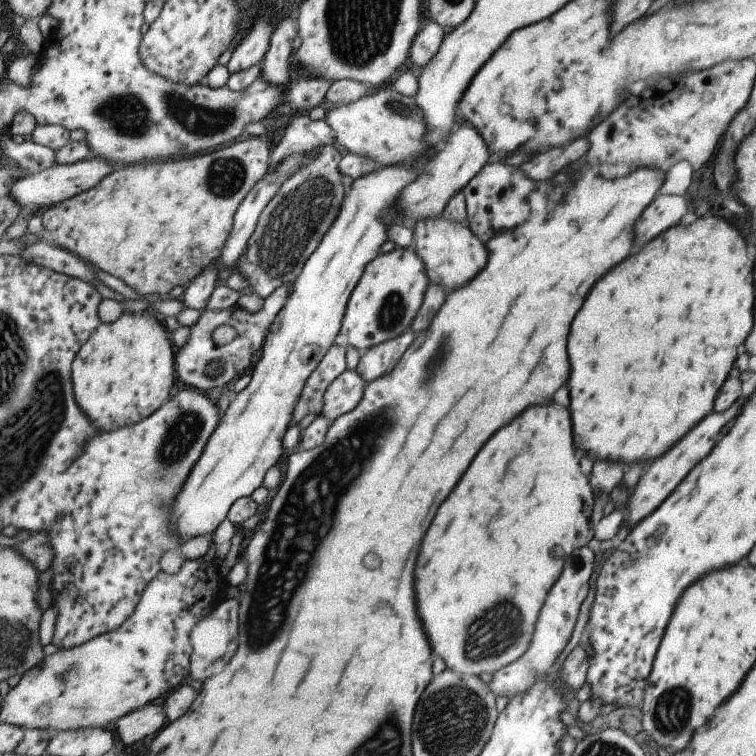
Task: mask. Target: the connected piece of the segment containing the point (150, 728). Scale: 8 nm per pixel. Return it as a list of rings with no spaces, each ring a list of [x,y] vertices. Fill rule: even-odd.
[[[163,701],[151,702],[126,716],[117,720],[116,730],[119,737],[127,744],[135,744],[143,738],[147,738],[149,734],[159,732],[161,728],[165,728],[167,724],[167,716],[165,716],[165,708]]]

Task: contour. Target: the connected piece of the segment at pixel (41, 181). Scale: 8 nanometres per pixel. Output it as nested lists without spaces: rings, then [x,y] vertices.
[[[95,157],[93,160],[85,160],[73,165],[56,165],[43,172],[25,171],[25,176],[21,180],[17,180],[15,186],[11,188],[11,194],[19,202],[22,214],[27,214],[23,210],[37,210],[37,200],[59,200],[61,202],[91,190],[93,186],[97,186],[111,172],[114,172],[115,166],[117,165],[111,164],[103,158]]]

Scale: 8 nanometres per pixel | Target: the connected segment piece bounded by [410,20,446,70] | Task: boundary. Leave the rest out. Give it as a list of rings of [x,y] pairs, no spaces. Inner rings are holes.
[[[430,20],[429,23],[425,24],[423,32],[419,32],[419,35],[415,38],[413,48],[411,48],[410,64],[417,65],[420,70],[433,60],[433,56],[439,52],[441,44],[446,38],[443,29],[443,26],[435,20]]]

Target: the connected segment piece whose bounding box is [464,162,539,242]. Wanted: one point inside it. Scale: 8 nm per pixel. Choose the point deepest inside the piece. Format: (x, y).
(498, 185)

